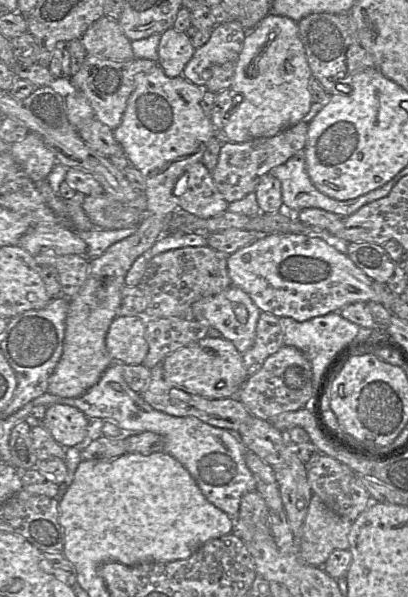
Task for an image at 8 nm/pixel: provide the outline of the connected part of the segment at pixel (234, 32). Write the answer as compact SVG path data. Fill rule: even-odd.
M237 20L216 24L209 40L195 50L182 76L199 87L205 87L215 66L236 62L247 33Z

